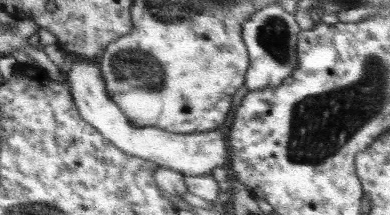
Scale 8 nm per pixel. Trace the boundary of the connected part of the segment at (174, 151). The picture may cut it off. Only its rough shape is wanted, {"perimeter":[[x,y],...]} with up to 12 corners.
{"perimeter":[[68,59],[81,116],[127,155],[186,176],[229,163],[220,128],[135,125],[97,60]]}

